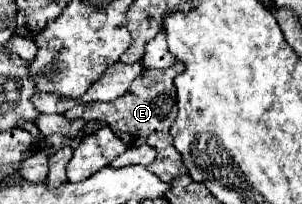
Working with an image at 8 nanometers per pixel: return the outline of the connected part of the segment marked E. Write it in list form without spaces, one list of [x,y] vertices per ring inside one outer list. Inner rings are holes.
[[[175,61],[167,69],[145,69],[133,85],[127,89],[127,93],[111,103],[101,103],[93,101],[87,105],[77,105],[65,113],[65,117],[83,117],[83,119],[103,119],[107,121],[109,129],[119,135],[127,147],[137,147],[137,145],[151,145],[157,151],[157,159],[149,165],[151,171],[165,183],[169,183],[173,177],[185,175],[187,169],[181,161],[181,153],[173,147],[173,137],[169,133],[171,125],[175,123],[177,117],[177,91],[173,85],[173,77],[181,73],[185,65],[181,61]]]

